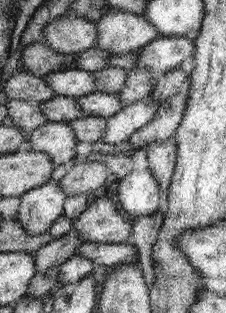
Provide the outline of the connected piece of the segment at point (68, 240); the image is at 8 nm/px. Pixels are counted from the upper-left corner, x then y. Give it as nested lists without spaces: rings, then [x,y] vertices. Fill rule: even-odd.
[[[71,228],[68,234],[54,238],[48,245],[36,250],[33,255],[37,272],[46,272],[49,268],[59,267],[74,255],[83,242],[86,241],[78,239],[78,231],[74,231],[74,228]]]

